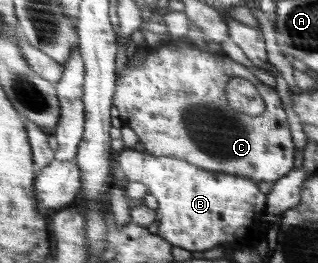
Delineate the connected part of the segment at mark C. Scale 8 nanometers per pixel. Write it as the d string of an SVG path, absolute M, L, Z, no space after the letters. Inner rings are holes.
M174 39L174 44L167 42L166 44L161 44L155 49L152 49L144 59L142 63L134 65L132 60L128 60L126 65L118 72L118 90L114 94L114 108L118 109L118 116L123 124L123 126L129 126L134 130L139 138L140 144L144 145L145 151L151 155L157 155L158 157L173 157L184 160L188 163L193 163L202 169L209 171L221 171L225 174L237 175L238 177L245 177L246 179L252 179L254 182L260 184L262 180L278 180L285 177L286 174L290 173L292 166L294 164L294 144L292 144L292 136L290 136L290 126L288 126L288 120L286 120L286 114L284 114L284 108L280 104L280 98L276 94L275 88L270 88L269 85L264 86L246 66L230 60L230 57L226 54L209 53L199 50L194 47L194 44L190 42L182 42L178 39ZM230 78L240 78L242 80L248 80L252 82L254 86L258 89L260 98L264 103L263 112L258 116L250 116L245 112L240 112L236 109L230 107L228 103L228 97L226 97L226 84Z

